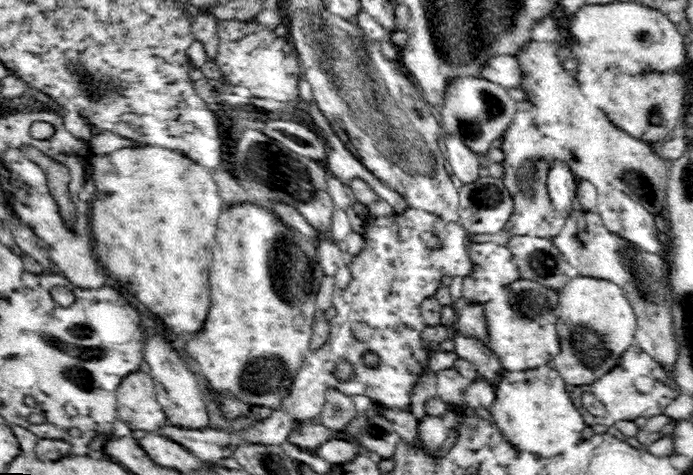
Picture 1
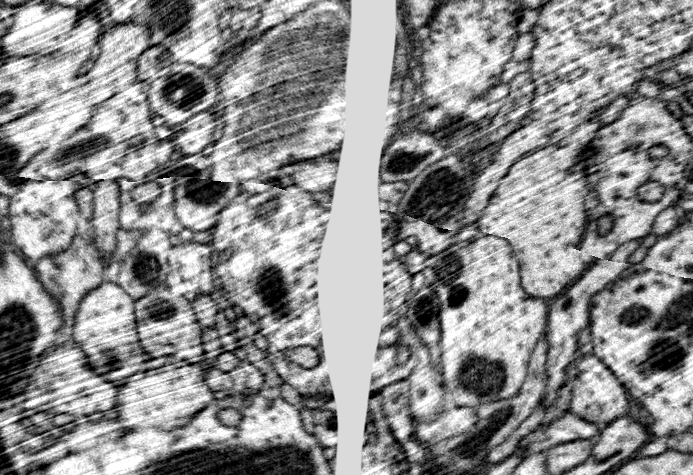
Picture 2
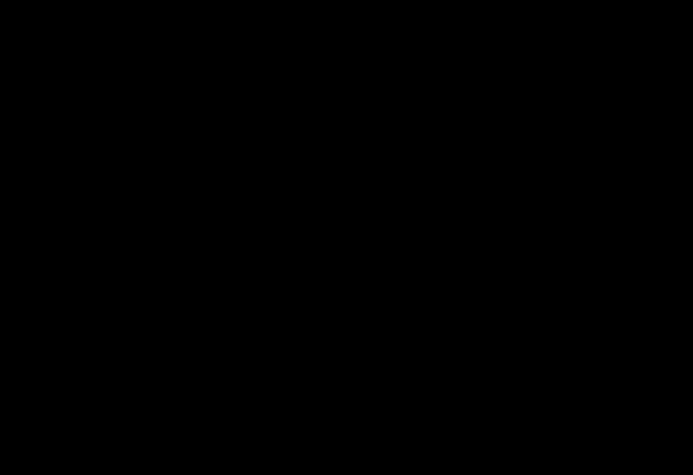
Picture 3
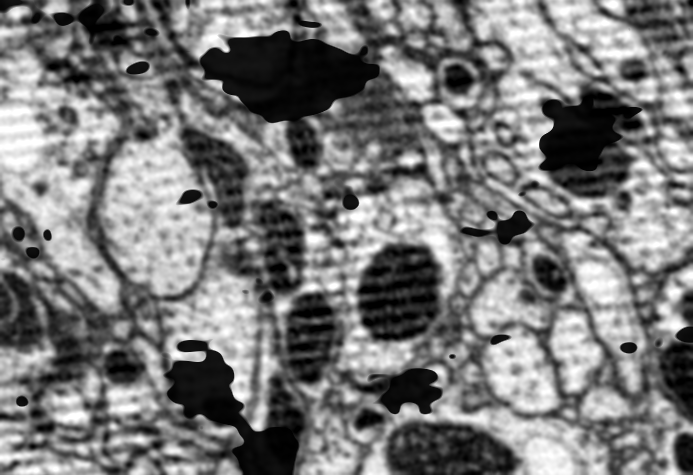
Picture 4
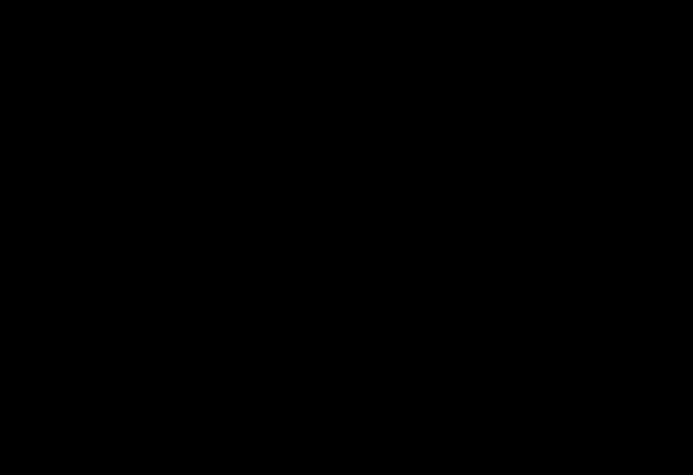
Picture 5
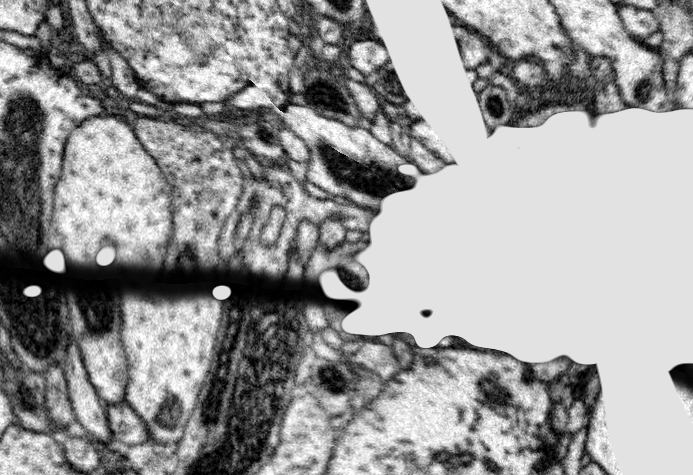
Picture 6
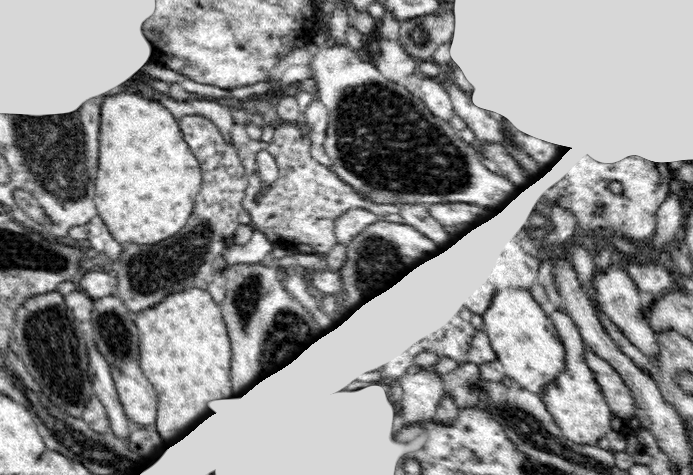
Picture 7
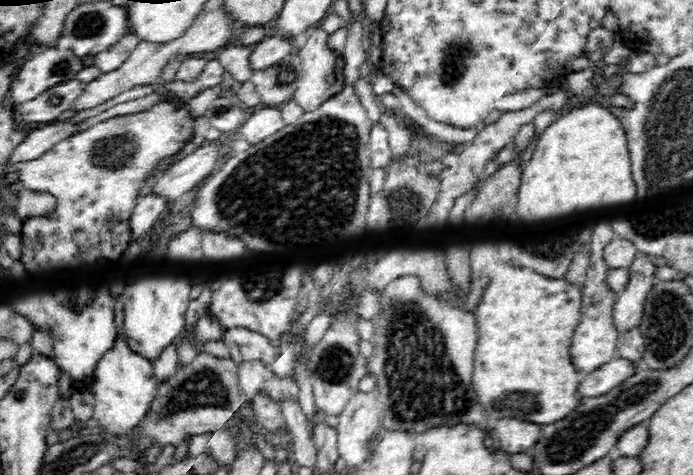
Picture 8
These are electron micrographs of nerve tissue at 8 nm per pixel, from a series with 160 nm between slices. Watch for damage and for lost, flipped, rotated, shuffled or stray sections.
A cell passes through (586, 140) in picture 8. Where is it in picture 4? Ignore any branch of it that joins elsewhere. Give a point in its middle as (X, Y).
(155, 222)

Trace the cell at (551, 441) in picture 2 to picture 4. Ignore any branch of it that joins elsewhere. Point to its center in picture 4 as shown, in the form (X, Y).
(120, 447)

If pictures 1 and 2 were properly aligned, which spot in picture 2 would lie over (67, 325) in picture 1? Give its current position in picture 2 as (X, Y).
(643, 308)

